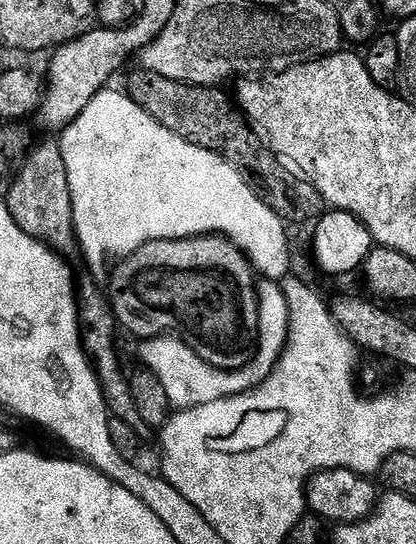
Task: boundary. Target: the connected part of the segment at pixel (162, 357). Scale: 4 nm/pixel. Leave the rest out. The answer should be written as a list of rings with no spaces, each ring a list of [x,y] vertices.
[[[261,278],[259,280],[256,295],[260,298],[260,338],[256,348],[256,354],[252,360],[244,367],[239,367],[236,371],[227,371],[226,369],[218,369],[214,365],[210,365],[206,361],[202,361],[202,357],[198,357],[198,353],[194,353],[194,349],[190,349],[190,345],[183,338],[172,339],[171,334],[161,335],[154,339],[145,339],[139,345],[140,359],[147,370],[154,373],[154,377],[158,377],[158,381],[162,381],[162,385],[166,388],[166,397],[170,397],[173,408],[183,409],[186,407],[197,407],[198,405],[210,405],[210,401],[222,401],[226,397],[234,397],[246,393],[250,389],[254,389],[258,385],[262,385],[262,381],[266,381],[266,377],[270,377],[270,373],[276,367],[277,361],[280,360],[280,352],[284,350],[286,341],[288,340],[288,326],[290,325],[290,309],[286,305],[286,293],[283,286],[277,280]]]

